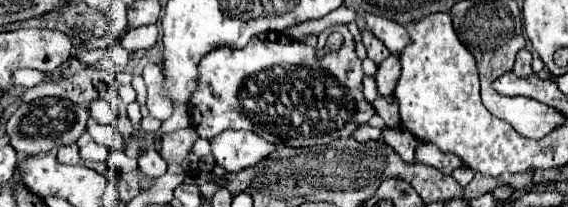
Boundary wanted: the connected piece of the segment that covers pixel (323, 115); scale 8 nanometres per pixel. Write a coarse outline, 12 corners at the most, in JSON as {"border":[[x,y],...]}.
{"border":[[278,32],[198,64],[198,136],[294,148],[376,114],[354,38],[322,60]]}

